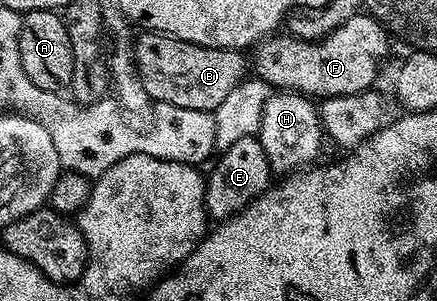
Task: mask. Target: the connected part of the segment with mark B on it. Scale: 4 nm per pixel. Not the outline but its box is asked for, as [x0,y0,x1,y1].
[132,31,250,113]

